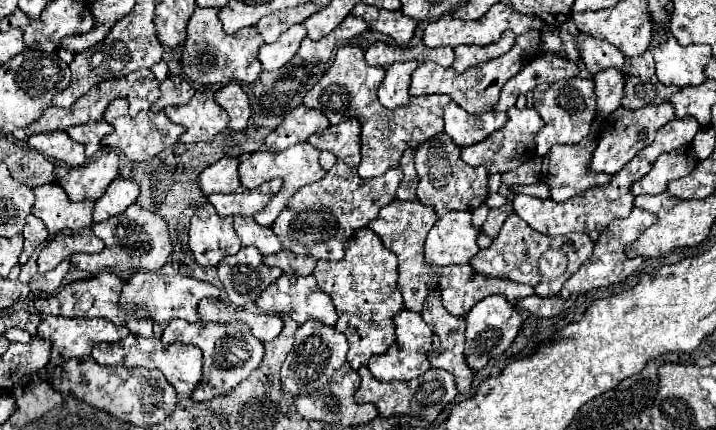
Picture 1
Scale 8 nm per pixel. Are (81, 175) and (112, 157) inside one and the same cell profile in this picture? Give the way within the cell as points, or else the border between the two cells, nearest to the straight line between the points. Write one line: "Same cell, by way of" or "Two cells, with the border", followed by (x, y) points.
Same cell, by way of (105, 172)

